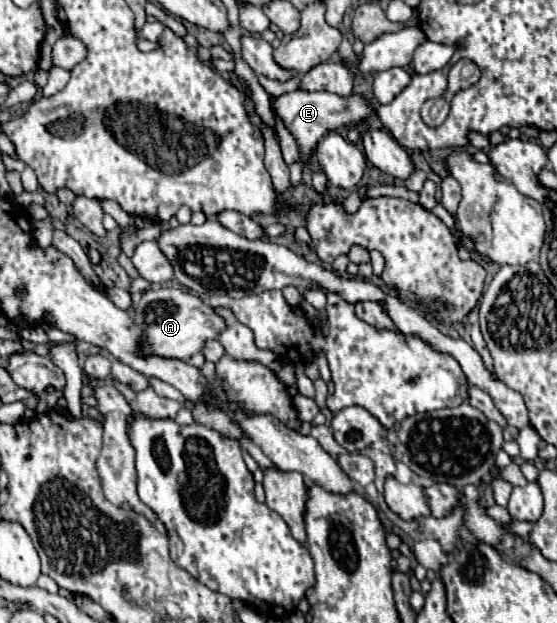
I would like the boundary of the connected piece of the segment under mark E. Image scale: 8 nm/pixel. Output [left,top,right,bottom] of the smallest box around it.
[271,89,371,168]

